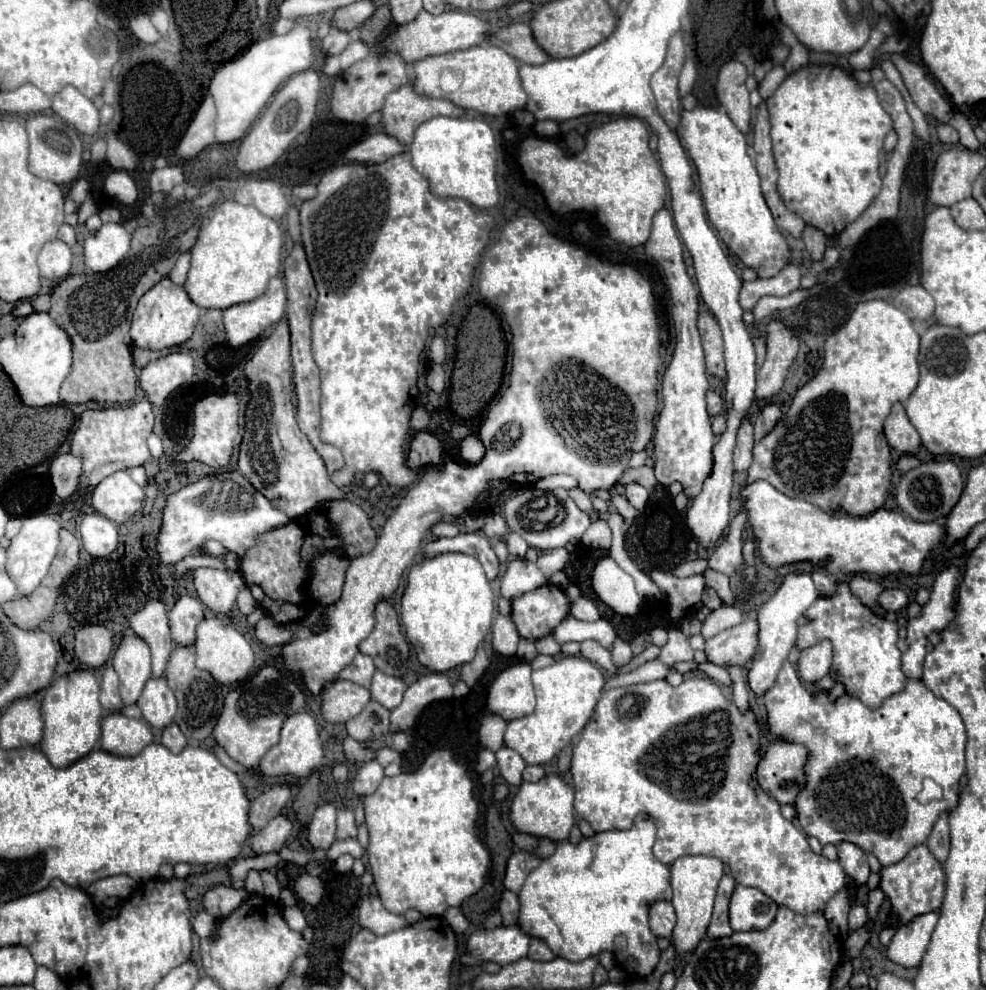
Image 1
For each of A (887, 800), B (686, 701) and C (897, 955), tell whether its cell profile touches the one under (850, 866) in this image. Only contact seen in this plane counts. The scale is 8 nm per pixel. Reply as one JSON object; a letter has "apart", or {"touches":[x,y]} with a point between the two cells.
{"A":{"touches":[853,844]},"B":{"touches":[843,869]},"C":"apart"}

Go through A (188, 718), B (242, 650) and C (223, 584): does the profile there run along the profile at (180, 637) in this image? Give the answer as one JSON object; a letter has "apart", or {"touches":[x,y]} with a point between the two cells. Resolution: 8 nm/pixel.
{"A":{"touches":[183,645]},"B":{"touches":[196,627]},"C":{"touches":[201,601]}}

